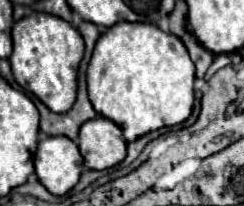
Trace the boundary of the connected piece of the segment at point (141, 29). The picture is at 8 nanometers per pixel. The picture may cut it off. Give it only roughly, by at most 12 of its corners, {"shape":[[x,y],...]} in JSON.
{"shape":[[149,22],[107,28],[89,100],[127,142],[193,110],[183,40]]}

